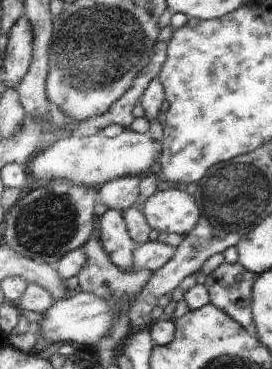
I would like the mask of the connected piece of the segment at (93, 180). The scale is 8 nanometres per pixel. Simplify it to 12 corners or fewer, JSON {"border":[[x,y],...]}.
{"border":[[128,129],[56,141],[34,180],[99,188],[150,174],[163,142]]}

